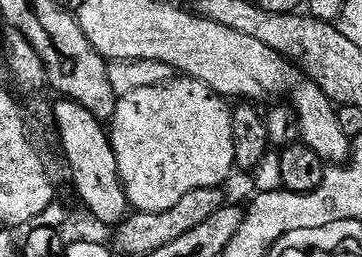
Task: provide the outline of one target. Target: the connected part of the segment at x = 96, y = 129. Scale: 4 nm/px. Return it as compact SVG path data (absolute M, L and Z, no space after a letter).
M61 98L56 102L58 104L53 108L53 120L57 123L57 136L61 139L61 148L76 194L85 203L86 210L91 214L89 216L98 225L110 224L110 226L116 226L120 224L126 216L130 215L131 205L125 196L123 182L119 178L119 162L115 162L113 141L106 125L102 121L97 120L95 114L91 114L91 110L79 106L73 100Z

